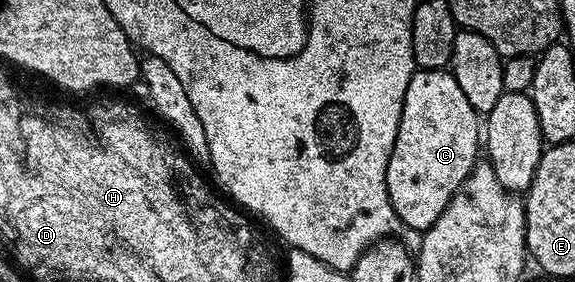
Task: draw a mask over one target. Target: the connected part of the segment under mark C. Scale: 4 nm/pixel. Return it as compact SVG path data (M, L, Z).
M417 69L406 87L398 135L386 167L388 198L401 226L429 229L446 211L446 203L462 187L482 153L482 117L458 87L451 72Z

